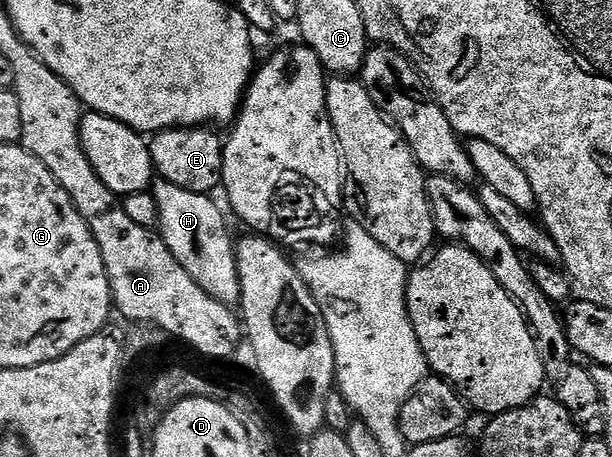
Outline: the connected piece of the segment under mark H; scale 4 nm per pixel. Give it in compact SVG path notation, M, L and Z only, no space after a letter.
M163 180L157 181L150 192L158 204L160 217L159 233L166 248L180 261L182 268L207 294L220 302L236 304L240 301L240 277L236 267L236 247L234 237L228 231L228 222L215 202L215 197L198 192L186 192Z

